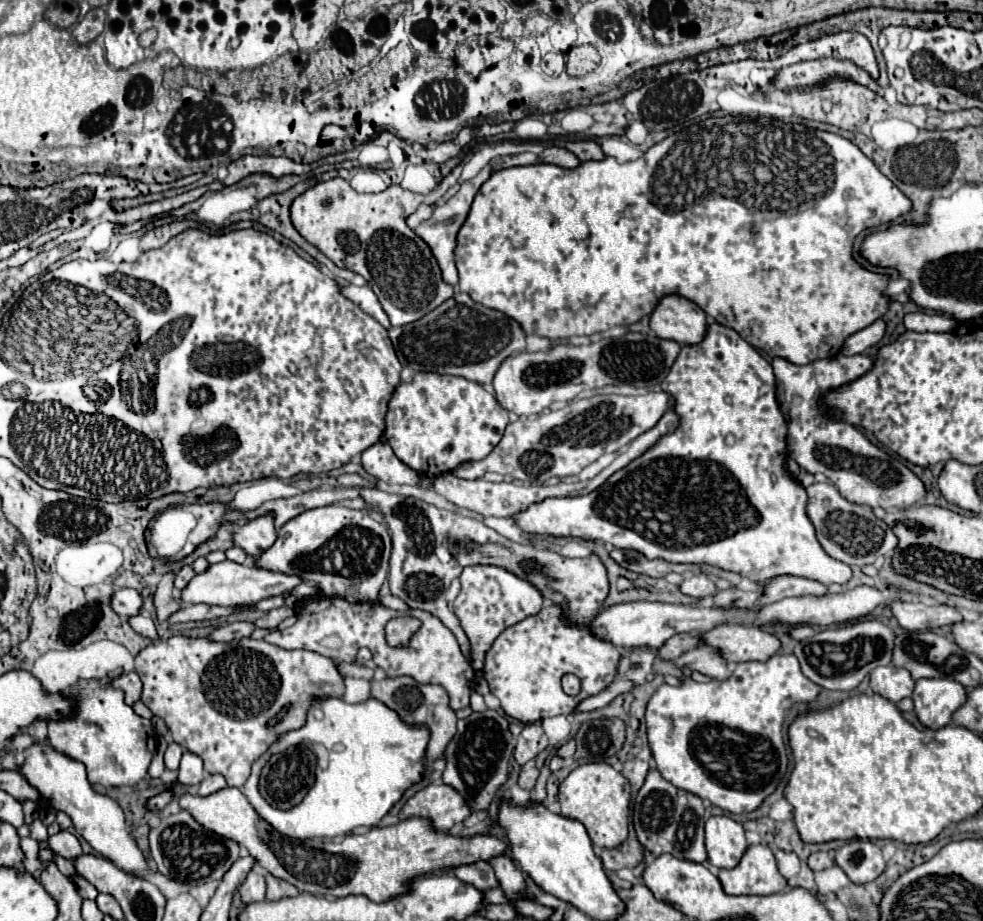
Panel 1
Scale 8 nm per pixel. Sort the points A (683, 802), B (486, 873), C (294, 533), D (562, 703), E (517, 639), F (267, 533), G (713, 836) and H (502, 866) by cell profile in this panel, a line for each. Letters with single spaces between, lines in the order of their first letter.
A
B
C
D E
F
G
H

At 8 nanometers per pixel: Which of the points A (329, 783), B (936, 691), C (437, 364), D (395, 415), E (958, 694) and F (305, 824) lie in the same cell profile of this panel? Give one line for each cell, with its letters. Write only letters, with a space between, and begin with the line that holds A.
A F
B E
C
D

